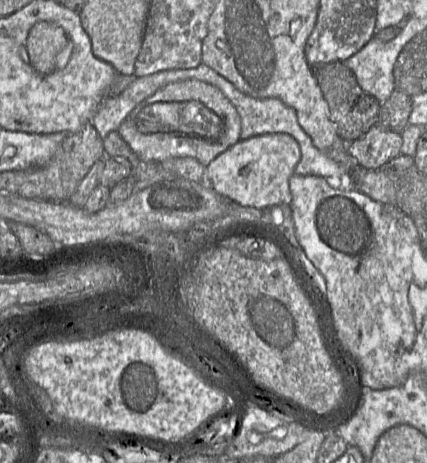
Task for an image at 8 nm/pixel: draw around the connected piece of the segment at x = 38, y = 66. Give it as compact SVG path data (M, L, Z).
M39 21L30 29L25 48L28 62L39 74L49 74L57 67L57 57L67 46L64 29L49 21Z

